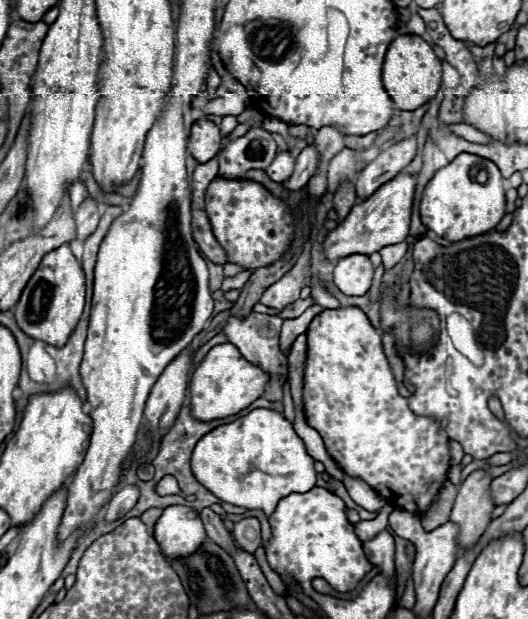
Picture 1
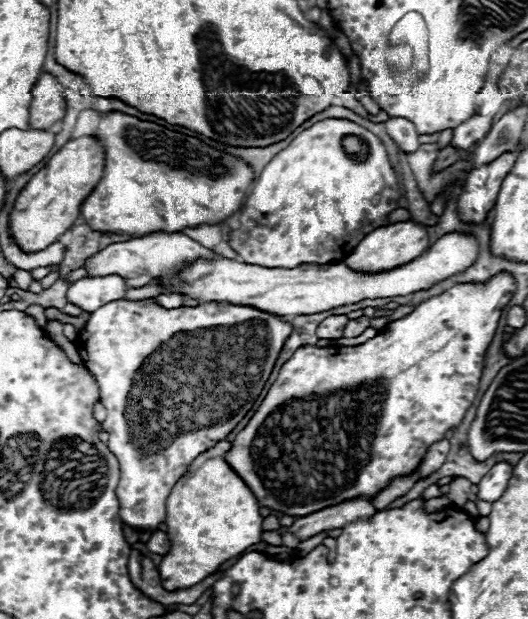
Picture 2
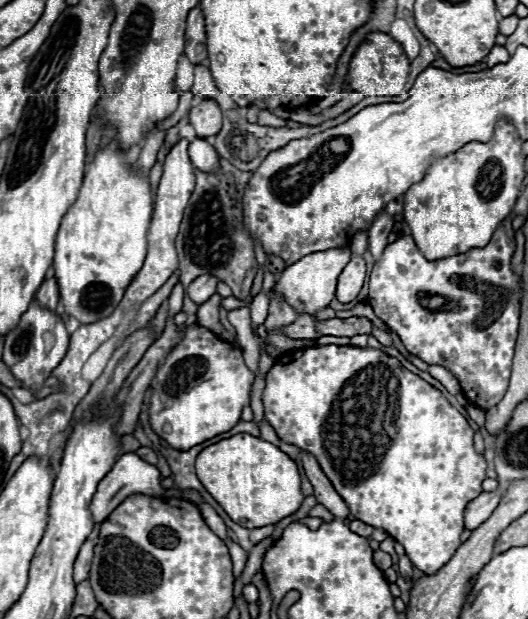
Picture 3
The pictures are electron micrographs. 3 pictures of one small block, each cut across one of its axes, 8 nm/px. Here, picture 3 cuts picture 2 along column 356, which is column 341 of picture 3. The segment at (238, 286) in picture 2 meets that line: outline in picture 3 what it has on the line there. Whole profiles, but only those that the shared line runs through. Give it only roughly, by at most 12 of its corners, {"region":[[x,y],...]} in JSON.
{"region":[[354,256],[338,278],[336,298],[354,300],[366,278],[366,262]]}

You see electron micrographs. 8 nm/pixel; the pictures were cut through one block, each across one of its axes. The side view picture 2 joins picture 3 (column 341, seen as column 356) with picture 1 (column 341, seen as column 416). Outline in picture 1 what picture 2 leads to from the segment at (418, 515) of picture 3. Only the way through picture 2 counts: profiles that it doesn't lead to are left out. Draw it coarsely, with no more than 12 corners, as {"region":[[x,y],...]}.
{"region":[[358,306],[308,328],[304,412],[328,454],[422,514],[448,436],[398,394]]}

